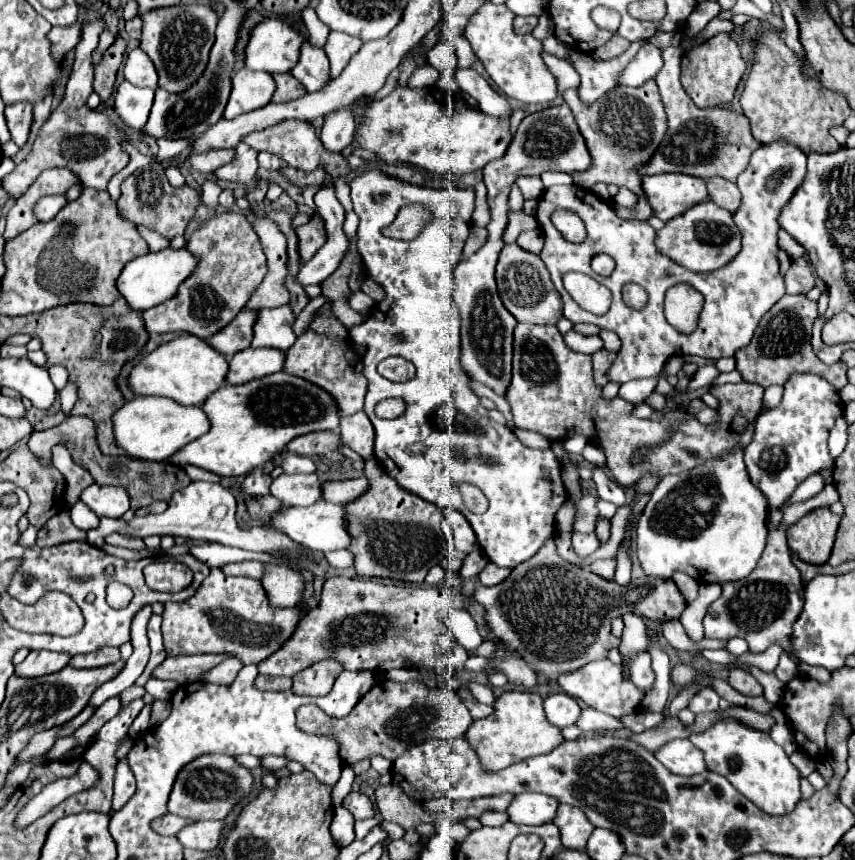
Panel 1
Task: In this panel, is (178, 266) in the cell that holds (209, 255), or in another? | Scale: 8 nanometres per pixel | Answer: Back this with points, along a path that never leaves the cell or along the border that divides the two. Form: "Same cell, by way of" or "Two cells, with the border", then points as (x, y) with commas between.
Two cells, with the border (141, 313), (173, 298), (179, 290), (180, 284), (196, 269), (199, 257), (193, 255), (186, 247)

